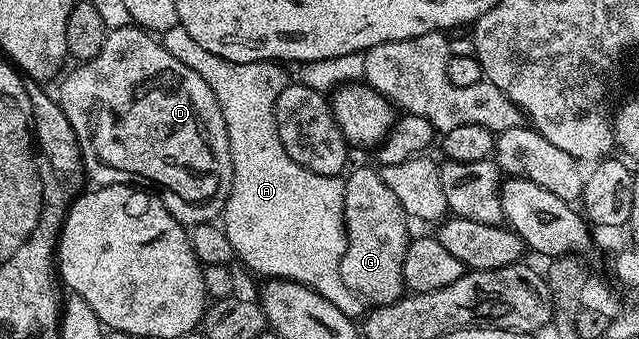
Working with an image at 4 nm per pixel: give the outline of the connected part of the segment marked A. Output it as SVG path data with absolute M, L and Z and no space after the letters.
M180 25L161 32L160 42L176 61L184 61L188 69L196 69L204 77L220 105L232 153L232 189L220 226L232 241L240 263L242 259L241 266L258 277L302 283L332 301L340 313L357 320L363 314L364 300L344 285L338 272L338 263L346 251L346 236L322 235L322 219L342 219L344 183L333 175L312 173L312 169L304 169L304 165L296 165L288 157L274 116L276 97L280 97L284 86L278 68L281 66L274 61L233 63L216 57L204 45L192 41L188 29Z

